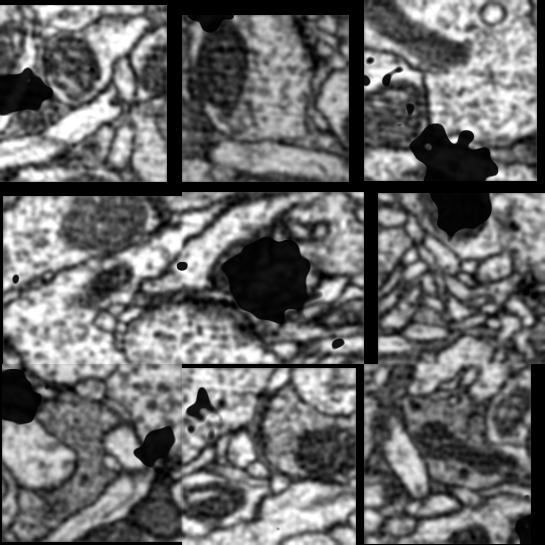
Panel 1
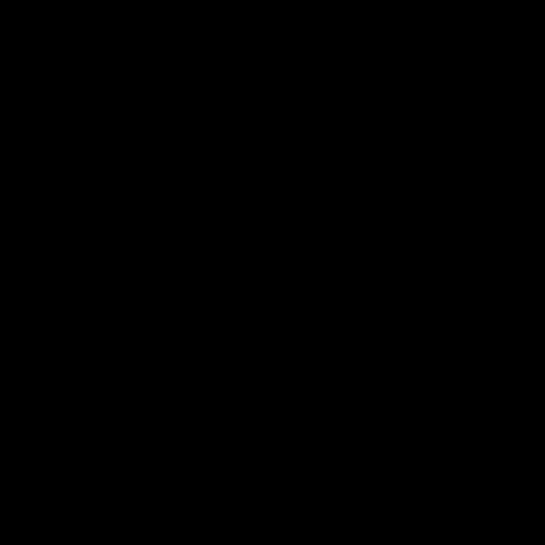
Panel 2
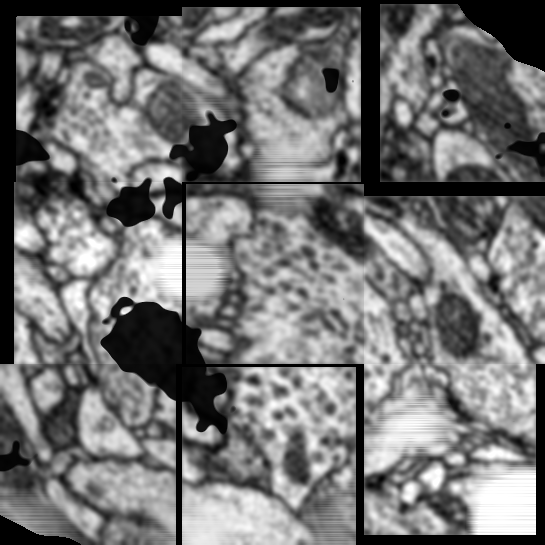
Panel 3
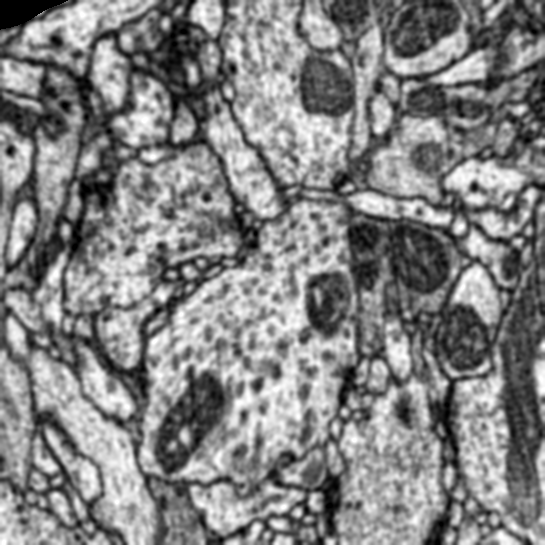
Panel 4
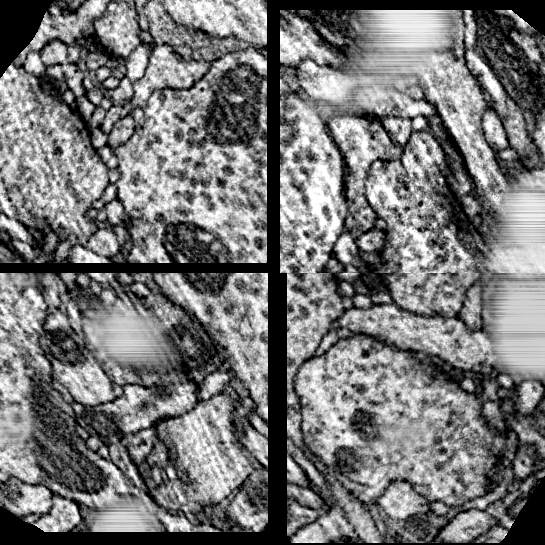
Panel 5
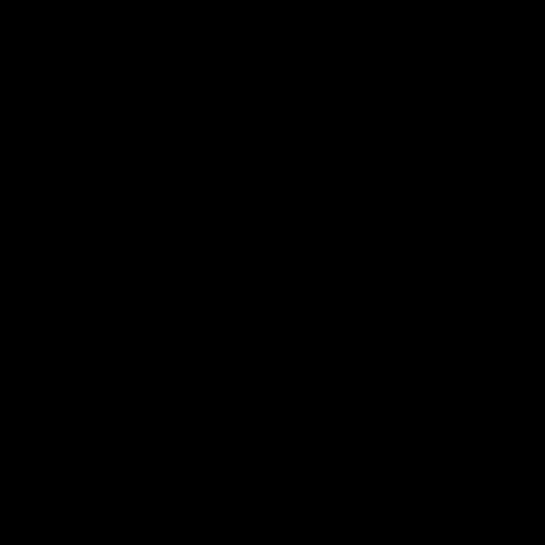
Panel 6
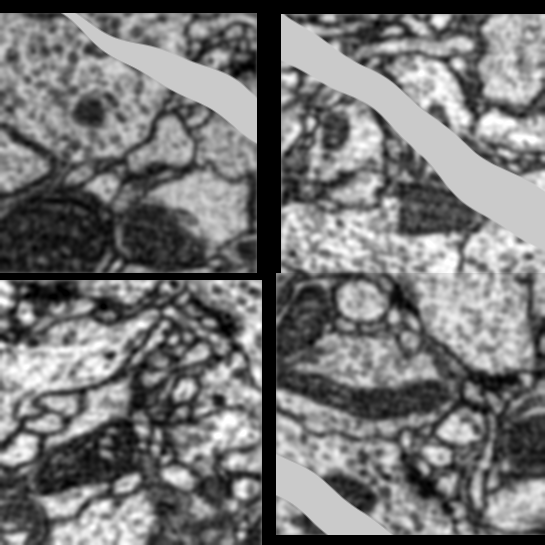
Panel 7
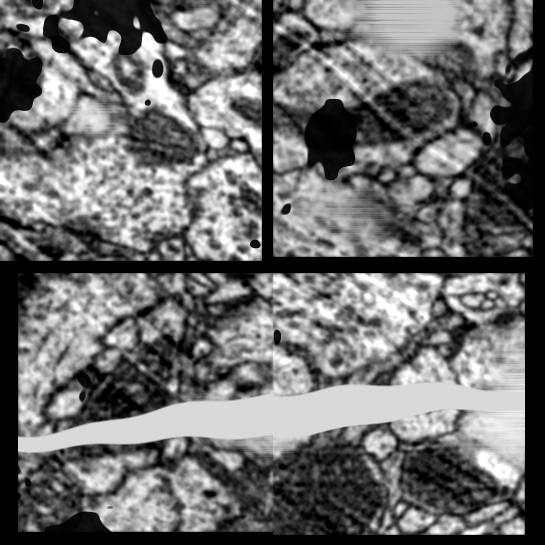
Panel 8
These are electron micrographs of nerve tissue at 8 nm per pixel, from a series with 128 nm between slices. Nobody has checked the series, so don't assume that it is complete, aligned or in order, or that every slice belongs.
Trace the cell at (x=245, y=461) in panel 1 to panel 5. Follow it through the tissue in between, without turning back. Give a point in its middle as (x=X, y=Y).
(x=361, y=140)

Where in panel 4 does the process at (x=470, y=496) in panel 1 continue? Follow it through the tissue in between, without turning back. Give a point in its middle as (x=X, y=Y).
(x=129, y=510)

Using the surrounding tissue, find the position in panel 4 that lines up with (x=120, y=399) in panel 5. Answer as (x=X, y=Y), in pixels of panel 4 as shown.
(x=469, y=260)

